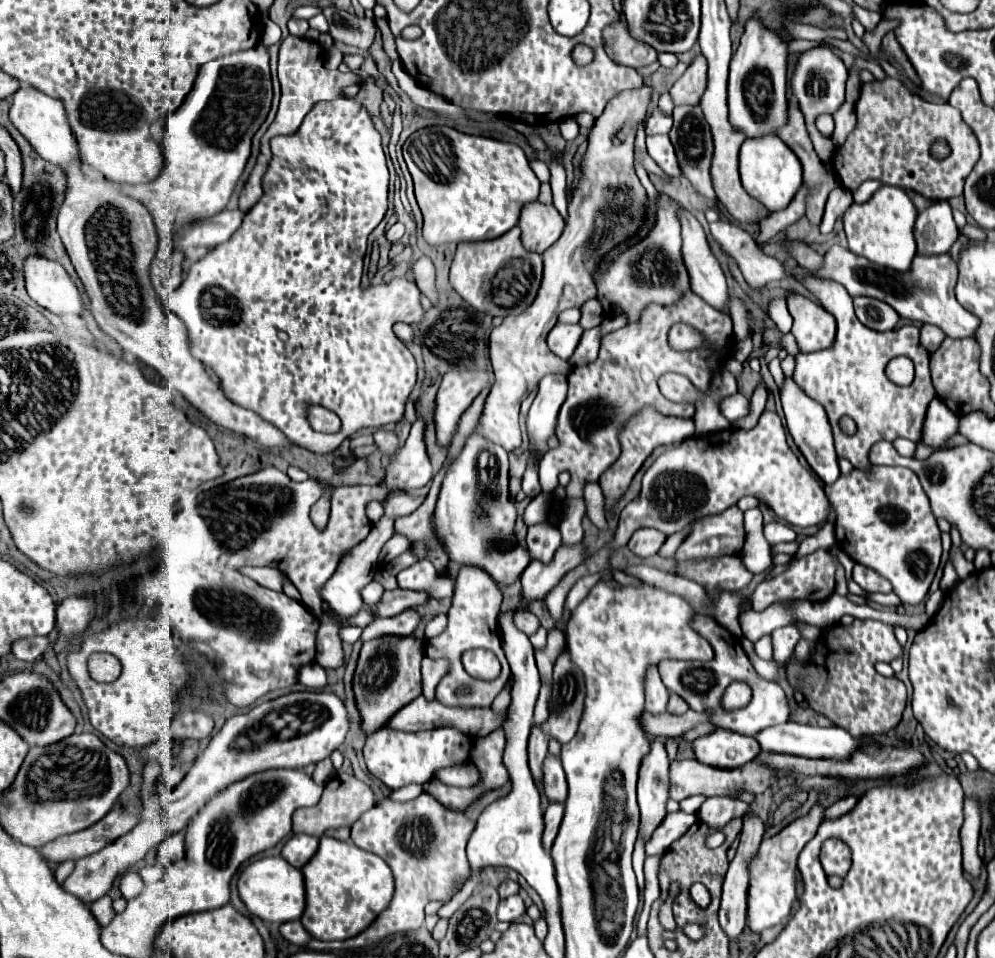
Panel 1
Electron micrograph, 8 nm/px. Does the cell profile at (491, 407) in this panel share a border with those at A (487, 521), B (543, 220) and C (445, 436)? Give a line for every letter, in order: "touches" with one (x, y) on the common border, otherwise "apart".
A: touches (492, 442)
B: touches (558, 238)
C: touches (491, 379)

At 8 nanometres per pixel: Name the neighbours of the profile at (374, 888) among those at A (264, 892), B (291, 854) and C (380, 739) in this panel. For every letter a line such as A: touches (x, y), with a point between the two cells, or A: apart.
A: touches (305, 893)
B: touches (313, 855)
C: apart

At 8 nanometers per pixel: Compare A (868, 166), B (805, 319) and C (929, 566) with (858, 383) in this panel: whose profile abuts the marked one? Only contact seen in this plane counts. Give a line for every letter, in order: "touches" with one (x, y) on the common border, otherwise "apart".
A: apart
B: touches (835, 329)
C: touches (862, 470)

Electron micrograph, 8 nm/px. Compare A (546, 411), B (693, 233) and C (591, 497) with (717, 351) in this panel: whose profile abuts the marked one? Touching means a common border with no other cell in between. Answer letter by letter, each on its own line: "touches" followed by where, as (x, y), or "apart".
A: touches (561, 405)
B: touches (706, 302)
C: touches (583, 487)

